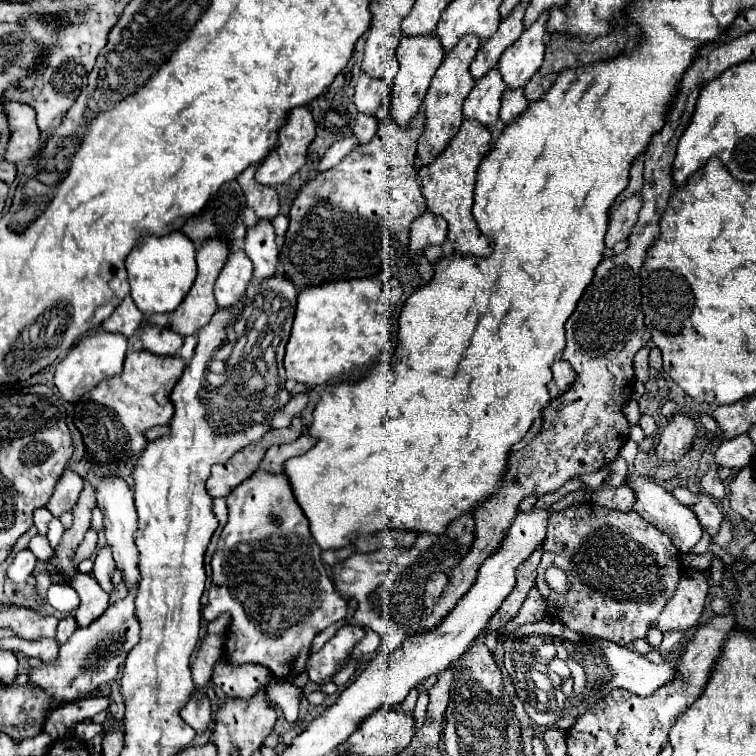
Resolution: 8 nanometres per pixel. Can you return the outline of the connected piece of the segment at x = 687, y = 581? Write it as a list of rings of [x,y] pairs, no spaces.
[[[702,572],[684,574],[678,590],[658,616],[658,630],[662,634],[690,630],[702,616],[708,588],[710,582],[704,578]]]

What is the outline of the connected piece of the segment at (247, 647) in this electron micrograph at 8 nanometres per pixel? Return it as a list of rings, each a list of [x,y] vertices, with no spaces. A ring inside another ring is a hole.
[[[256,470],[248,480],[244,480],[228,498],[228,510],[230,510],[230,516],[228,516],[228,524],[222,528],[222,534],[220,534],[220,542],[216,546],[216,552],[212,556],[212,584],[210,584],[210,590],[208,590],[208,604],[206,608],[202,610],[202,616],[206,620],[214,620],[218,618],[222,612],[224,614],[230,614],[230,626],[226,630],[226,642],[224,642],[224,658],[232,664],[232,666],[242,666],[242,664],[260,664],[260,666],[266,666],[276,678],[282,678],[282,680],[292,680],[296,676],[300,676],[304,670],[306,670],[306,662],[310,658],[310,646],[312,646],[312,640],[318,632],[322,632],[324,628],[328,628],[330,624],[334,622],[340,622],[344,620],[346,616],[346,610],[348,610],[348,604],[346,600],[336,592],[330,576],[326,574],[326,568],[322,564],[322,558],[320,558],[320,548],[318,544],[314,542],[310,530],[308,530],[308,518],[302,514],[302,508],[296,504],[290,488],[288,488],[288,480],[284,480],[284,474],[268,474],[268,472],[260,472]]]

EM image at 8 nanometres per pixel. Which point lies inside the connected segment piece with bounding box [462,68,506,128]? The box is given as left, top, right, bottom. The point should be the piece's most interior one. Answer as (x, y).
(483, 103)

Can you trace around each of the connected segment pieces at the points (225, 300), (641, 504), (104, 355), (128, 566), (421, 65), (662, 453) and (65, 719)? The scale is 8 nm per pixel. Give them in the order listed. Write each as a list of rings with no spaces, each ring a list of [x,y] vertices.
[[[242,250],[232,252],[214,286],[218,308],[232,308],[236,302],[240,302],[246,294],[250,280],[252,280],[250,258]]]
[[[638,476],[638,478],[630,478],[626,480],[626,484],[630,488],[634,488],[638,500],[634,504],[634,512],[638,512],[640,516],[644,516],[644,520],[648,520],[650,524],[654,524],[656,528],[660,528],[662,532],[666,532],[670,538],[672,538],[672,544],[676,544],[676,548],[682,552],[682,554],[688,554],[688,550],[692,546],[698,544],[698,540],[702,538],[702,524],[700,520],[696,518],[696,514],[686,508],[684,504],[680,504],[670,492],[666,492],[660,484],[644,478],[644,476]]]
[[[96,332],[96,334],[84,336],[56,368],[54,384],[60,392],[60,396],[66,402],[80,400],[86,392],[90,392],[94,386],[98,386],[104,378],[118,376],[122,372],[124,356],[126,356],[126,338],[124,336],[116,336],[116,334],[108,334],[108,332]]]
[[[106,478],[106,480],[100,482],[96,498],[98,498],[98,508],[104,514],[106,540],[112,546],[116,568],[122,572],[126,588],[132,590],[140,582],[140,570],[138,570],[138,558],[140,558],[140,554],[138,554],[138,548],[134,544],[134,532],[138,528],[138,516],[136,516],[136,508],[134,508],[134,496],[132,496],[132,492],[130,492],[130,488],[126,486],[124,480],[120,480],[120,478]]]
[[[436,34],[432,36],[416,36],[416,38],[402,38],[400,48],[396,50],[396,58],[400,62],[400,70],[394,78],[392,86],[392,118],[400,128],[408,128],[410,120],[418,114],[420,104],[430,88],[430,80],[434,78],[438,66],[444,60],[444,48],[440,48],[440,42],[436,40]]]
[[[676,412],[664,428],[660,442],[656,446],[656,458],[664,462],[680,460],[690,448],[698,434],[694,420],[686,412]]]
[[[106,696],[64,702],[58,708],[54,708],[52,714],[48,714],[48,718],[44,722],[44,732],[52,740],[58,740],[60,736],[70,736],[70,734],[74,734],[76,724],[84,722],[86,718],[96,716],[98,712],[106,710],[108,706],[110,706],[110,698],[106,698]]]

